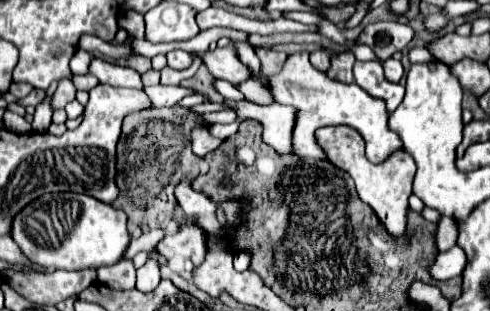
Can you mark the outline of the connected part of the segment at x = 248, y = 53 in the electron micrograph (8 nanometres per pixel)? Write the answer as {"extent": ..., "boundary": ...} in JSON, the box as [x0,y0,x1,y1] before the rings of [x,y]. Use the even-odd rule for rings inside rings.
{"extent":[233,42,259,76],"boundary":[[[233,42],[233,46],[235,46],[235,50],[237,50],[241,62],[251,68],[253,76],[257,76],[257,74],[259,74],[259,58],[257,58],[255,50],[253,50],[247,42]]]}

